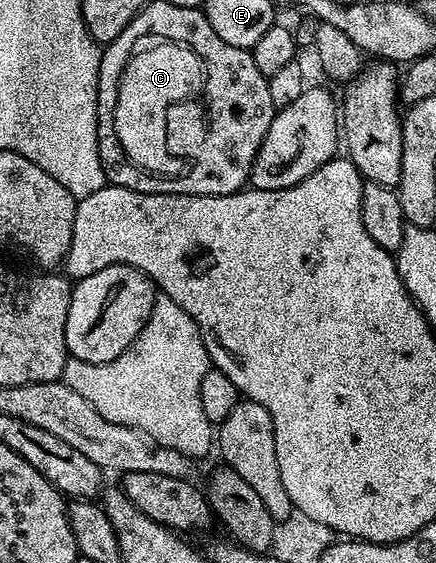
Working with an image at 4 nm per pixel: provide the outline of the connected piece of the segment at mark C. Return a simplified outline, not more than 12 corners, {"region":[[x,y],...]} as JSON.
{"region":[[146,30],[100,74],[112,138],[136,172],[174,170],[164,106],[198,86],[202,54]]}

